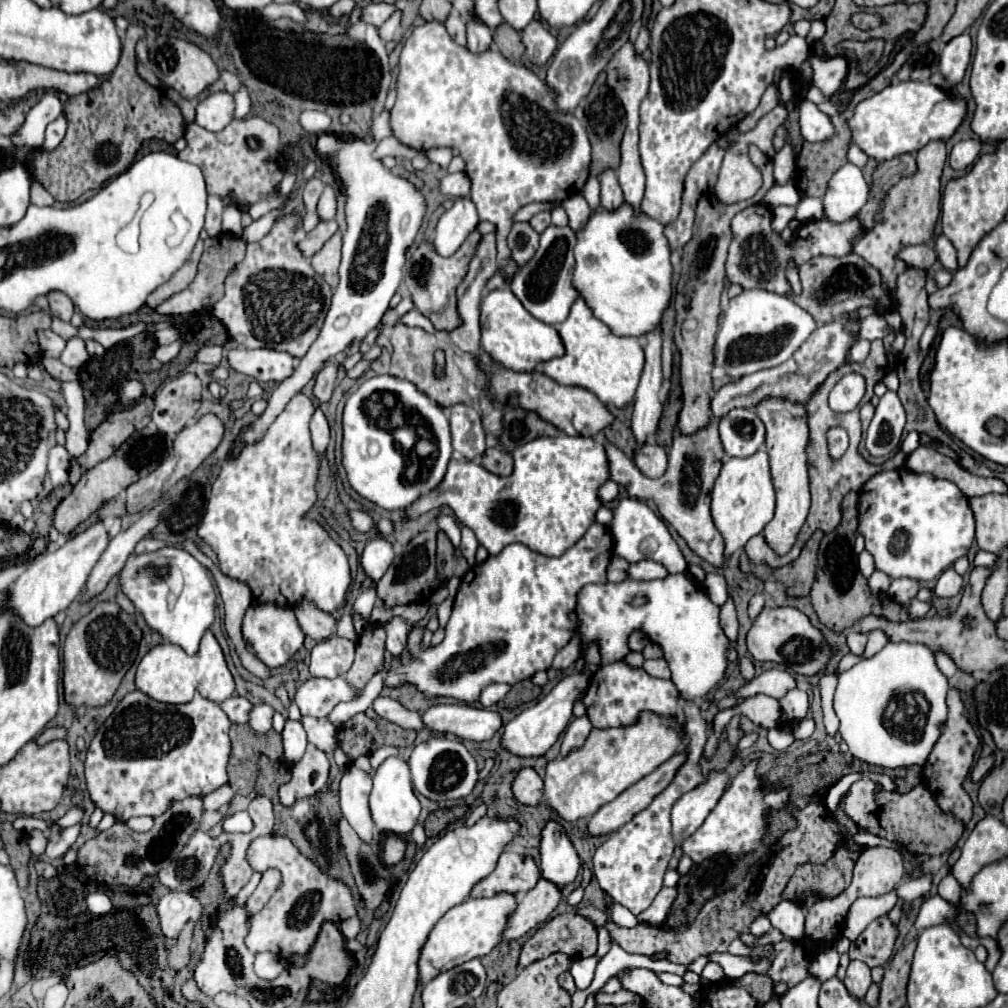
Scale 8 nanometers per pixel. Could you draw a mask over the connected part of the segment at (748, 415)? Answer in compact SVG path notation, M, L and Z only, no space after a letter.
M732 409L720 419L720 439L728 457L750 457L766 441L766 429L754 409Z

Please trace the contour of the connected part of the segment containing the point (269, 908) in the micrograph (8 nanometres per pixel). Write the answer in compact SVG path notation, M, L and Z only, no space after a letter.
M280 835L258 837L248 847L248 861L252 861L256 871L266 871L268 867L276 867L282 873L282 881L270 901L252 915L252 927L246 935L246 947L252 953L272 951L280 957L290 955L304 955L314 945L318 931L324 921L340 923L352 915L356 915L356 905L350 893L350 887L326 875L312 859L300 853L300 849L288 839Z

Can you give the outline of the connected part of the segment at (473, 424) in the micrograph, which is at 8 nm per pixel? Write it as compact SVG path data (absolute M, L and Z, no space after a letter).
M454 405L450 413L450 431L454 451L460 457L478 463L482 453L486 451L486 437L480 425L478 411L472 405Z

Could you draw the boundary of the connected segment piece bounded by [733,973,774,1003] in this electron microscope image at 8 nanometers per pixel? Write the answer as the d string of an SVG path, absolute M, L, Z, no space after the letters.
M746 973L740 979L733 980L734 985L740 985L750 989L750 993L760 1001L766 1003L772 997L772 979L768 975L758 975L758 973Z

